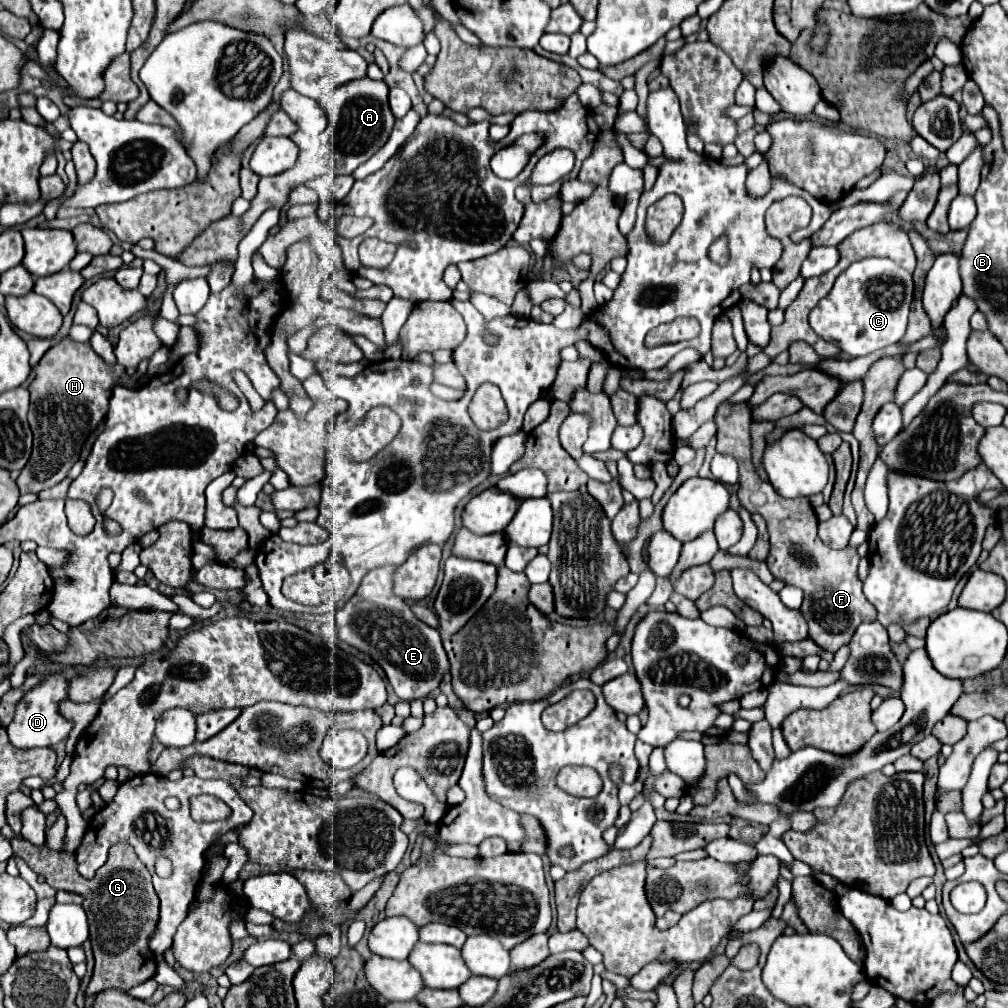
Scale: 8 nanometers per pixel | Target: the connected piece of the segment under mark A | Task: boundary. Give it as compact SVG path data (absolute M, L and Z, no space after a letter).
M372 78L352 80L348 84L342 84L340 88L334 88L330 94L322 96L318 102L328 114L328 128L320 132L318 136L310 136L312 146L306 150L300 150L296 165L288 172L260 178L258 194L252 200L250 210L242 216L244 230L250 230L252 224L260 218L260 214L266 208L272 208L272 206L282 208L288 200L290 190L294 190L300 184L306 184L314 176L319 176L321 173L327 174L331 166L335 174L352 174L360 164L372 158L386 144L396 124L396 116L392 114L388 106L388 86L384 80L380 82Z

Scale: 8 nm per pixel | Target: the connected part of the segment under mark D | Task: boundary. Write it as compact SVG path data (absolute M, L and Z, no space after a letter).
M52 674L52 676L46 676L40 686L36 686L34 690L30 690L24 696L24 700L16 706L16 716L14 716L12 724L6 728L8 738L16 748L30 750L30 748L38 748L38 746L40 748L54 746L70 734L72 722L58 714L58 702L66 700L66 690L68 690L68 682L62 676Z

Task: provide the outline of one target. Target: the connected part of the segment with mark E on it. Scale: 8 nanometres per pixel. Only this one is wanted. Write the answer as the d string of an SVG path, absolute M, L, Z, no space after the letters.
M384 566L368 572L356 594L336 612L336 626L342 642L368 654L382 666L400 700L424 700L438 692L450 664L438 630L418 620L410 606L392 592L396 570L398 566Z

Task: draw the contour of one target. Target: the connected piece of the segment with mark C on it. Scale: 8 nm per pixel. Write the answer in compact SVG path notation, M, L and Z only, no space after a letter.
M864 258L844 270L834 288L810 312L812 330L850 358L866 356L902 340L914 296L912 274L888 258Z

